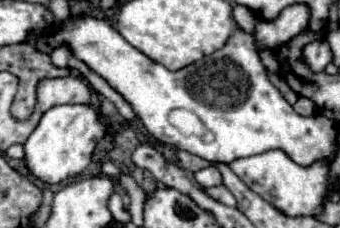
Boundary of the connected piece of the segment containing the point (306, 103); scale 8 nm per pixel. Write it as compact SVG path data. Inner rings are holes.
M299 98L299 100L293 104L293 108L295 108L295 112L301 114L301 116L313 116L313 114L317 114L317 106L315 106L313 100L309 100L309 98Z

